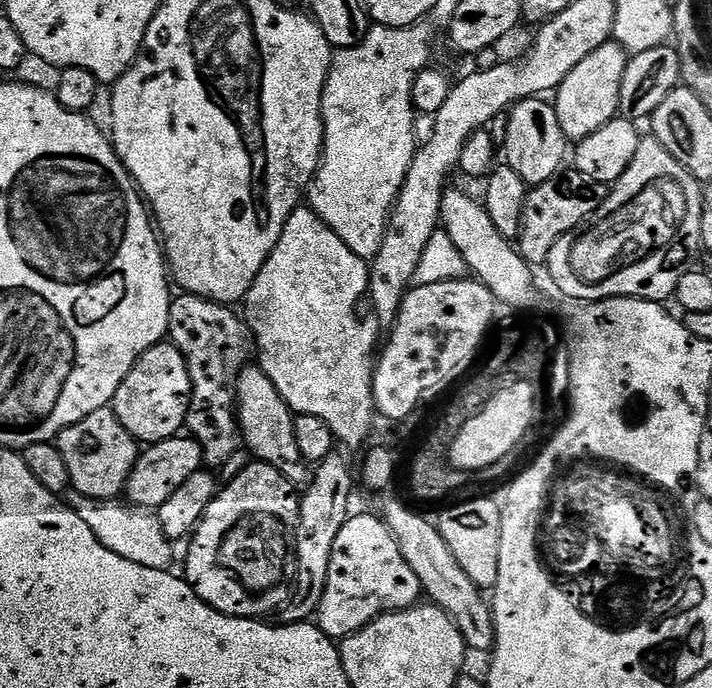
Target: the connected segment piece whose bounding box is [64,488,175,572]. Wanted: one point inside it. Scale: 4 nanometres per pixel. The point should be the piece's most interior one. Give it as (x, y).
(136, 534)

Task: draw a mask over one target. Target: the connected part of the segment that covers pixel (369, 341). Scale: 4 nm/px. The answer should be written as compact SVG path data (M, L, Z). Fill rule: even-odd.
M298 206L290 214L290 218L286 218L286 226L282 230L274 250L266 258L262 270L258 270L258 278L254 278L247 296L242 301L242 309L244 308L242 316L246 321L247 331L254 341L255 351L256 348L260 351L259 367L263 368L265 374L270 378L270 382L274 382L278 394L282 394L282 398L293 413L322 418L322 422L326 422L330 426L333 437L339 443L341 440L348 448L362 447L361 449L363 449L369 443L367 440L368 435L372 432L372 416L377 415L376 403L372 397L372 373L374 371L374 361L378 356L375 332L377 329L371 323L368 325L360 321L360 303L365 303L368 294L369 271L370 268L366 261L358 258L358 254L354 254L354 250L350 250L350 246L346 246L346 242L342 242L342 238L338 238L338 234L334 234L334 230L330 230L330 226L326 226L326 222L322 222L322 218L318 218L316 212L307 206Z

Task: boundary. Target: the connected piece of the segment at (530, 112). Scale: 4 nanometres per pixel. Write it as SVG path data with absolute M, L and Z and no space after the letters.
M544 98L520 100L517 104L513 104L507 113L508 125L506 126L506 140L502 147L502 160L510 170L514 170L514 174L518 174L518 178L522 178L529 186L535 186L554 178L556 173L565 167L564 155L567 152L569 155L570 152L570 141L562 134L562 126L558 122L556 109L549 101L548 104L546 101L547 99Z

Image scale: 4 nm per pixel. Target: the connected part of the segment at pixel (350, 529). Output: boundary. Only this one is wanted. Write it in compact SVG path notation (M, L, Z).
M349 515L342 530L338 530L338 538L334 538L326 590L318 613L319 628L339 642L386 612L400 612L403 608L413 607L421 596L418 574L414 574L414 570L410 570L410 562L402 558L402 550L383 519L379 515Z

